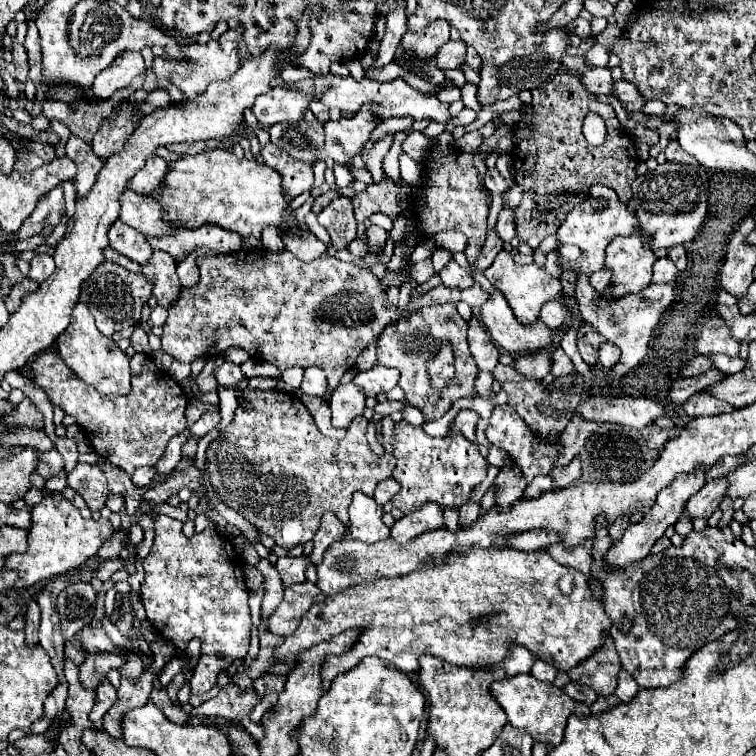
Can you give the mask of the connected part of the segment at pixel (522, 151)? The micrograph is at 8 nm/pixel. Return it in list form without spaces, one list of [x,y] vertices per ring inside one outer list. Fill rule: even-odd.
[[[559,71],[553,81],[541,83],[531,93],[533,137],[529,141],[517,141],[509,155],[513,179],[523,187],[523,199],[519,207],[515,207],[517,237],[537,249],[547,235],[557,231],[557,225],[561,225],[569,209],[589,195],[593,185],[607,185],[619,193],[621,201],[629,201],[631,183],[637,177],[637,143],[627,137],[623,127],[617,129],[619,121],[613,107],[601,103],[593,93],[589,93],[573,73]],[[591,111],[599,113],[605,123],[613,125],[613,129],[607,129],[605,143],[599,147],[591,147],[581,133],[583,119]]]

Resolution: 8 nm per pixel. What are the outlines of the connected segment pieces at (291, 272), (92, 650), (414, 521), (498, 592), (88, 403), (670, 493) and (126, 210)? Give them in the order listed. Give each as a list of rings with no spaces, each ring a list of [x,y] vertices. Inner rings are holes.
[[[243,249],[239,253],[229,255],[203,255],[197,253],[197,267],[201,271],[201,279],[195,287],[183,289],[177,303],[169,309],[167,323],[163,325],[163,351],[173,355],[175,359],[183,363],[191,363],[195,357],[213,357],[225,353],[229,347],[241,347],[249,353],[249,357],[263,357],[263,361],[269,361],[279,367],[279,371],[285,371],[289,367],[311,367],[317,365],[325,371],[329,389],[333,391],[347,369],[355,365],[355,359],[359,353],[375,341],[381,331],[399,319],[405,319],[413,315],[423,305],[431,303],[459,303],[465,301],[472,309],[479,309],[486,301],[486,292],[481,285],[474,284],[471,289],[452,289],[445,285],[439,285],[425,293],[421,299],[411,299],[409,311],[401,313],[399,309],[387,307],[387,295],[381,281],[365,269],[365,265],[345,263],[329,253],[323,253],[321,257],[313,261],[301,261],[291,251],[279,251],[271,253],[267,249]]]
[[[85,625],[85,629],[81,629],[77,633],[81,639],[81,649],[83,653],[95,655],[95,653],[119,653],[119,647],[115,645],[101,627],[93,627],[93,625]]]
[[[425,503],[419,511],[409,513],[399,521],[395,521],[395,525],[391,527],[391,539],[403,545],[413,541],[413,537],[419,537],[421,533],[441,529],[441,527],[445,527],[443,509],[437,503]]]
[[[477,545],[465,551],[467,553],[461,555],[449,555],[445,565],[427,565],[395,579],[383,577],[371,583],[359,583],[349,591],[333,595],[331,601],[311,605],[299,627],[279,645],[281,661],[275,663],[269,671],[277,675],[287,675],[295,665],[297,653],[321,641],[329,641],[333,635],[347,629],[361,629],[359,641],[345,655],[329,657],[325,661],[321,671],[325,691],[329,689],[335,675],[353,669],[367,655],[377,655],[407,675],[417,673],[421,655],[435,655],[457,667],[493,669],[505,659],[509,647],[517,643],[527,647],[537,659],[553,665],[559,673],[567,673],[605,645],[605,637],[611,633],[613,623],[605,615],[603,603],[593,597],[589,581],[581,571],[559,565],[545,551],[521,553],[515,549],[483,549]],[[483,617],[489,619],[488,625],[481,624]]]
[[[55,351],[37,355],[31,363],[29,375],[47,393],[53,405],[59,405],[65,413],[77,419],[77,425],[87,429],[95,453],[103,459],[109,459],[111,465],[129,475],[133,475],[141,465],[155,467],[155,463],[163,457],[169,439],[181,433],[187,425],[187,397],[183,389],[145,353],[135,353],[131,359],[131,393],[125,397],[107,397],[97,393],[91,385],[85,385],[71,373],[71,369]]]
[[[697,469],[697,473],[691,473],[689,477],[677,477],[677,481],[673,481],[673,485],[667,485],[665,489],[661,489],[661,493],[657,495],[657,501],[653,503],[649,513],[645,513],[639,523],[631,523],[625,529],[621,541],[617,541],[609,549],[609,553],[605,557],[607,565],[613,567],[613,569],[623,569],[629,563],[637,563],[637,561],[645,559],[651,553],[651,547],[655,545],[655,541],[665,535],[667,527],[671,527],[671,525],[675,525],[679,521],[689,497],[693,497],[705,483],[707,483],[707,473],[701,473],[701,469]]]
[[[125,189],[125,193],[121,193],[119,219],[149,237],[171,235],[177,231],[175,227],[163,223],[161,205],[155,199],[149,199],[145,195],[139,195],[129,189]]]

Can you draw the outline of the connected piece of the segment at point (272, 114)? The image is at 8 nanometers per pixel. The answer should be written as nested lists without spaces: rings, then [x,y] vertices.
[[[275,87],[257,97],[251,107],[261,127],[271,127],[275,123],[297,123],[303,117],[303,111],[313,101],[311,97],[317,93],[291,91],[285,87]]]

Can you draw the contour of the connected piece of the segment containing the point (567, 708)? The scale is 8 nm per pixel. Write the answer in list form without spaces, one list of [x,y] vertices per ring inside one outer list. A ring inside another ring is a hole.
[[[515,675],[505,681],[497,681],[491,685],[493,699],[501,705],[507,715],[507,721],[517,727],[525,729],[535,741],[545,745],[559,745],[563,741],[563,731],[567,725],[569,715],[575,713],[577,703],[569,699],[561,689],[555,685],[547,685],[537,681],[533,675]]]

